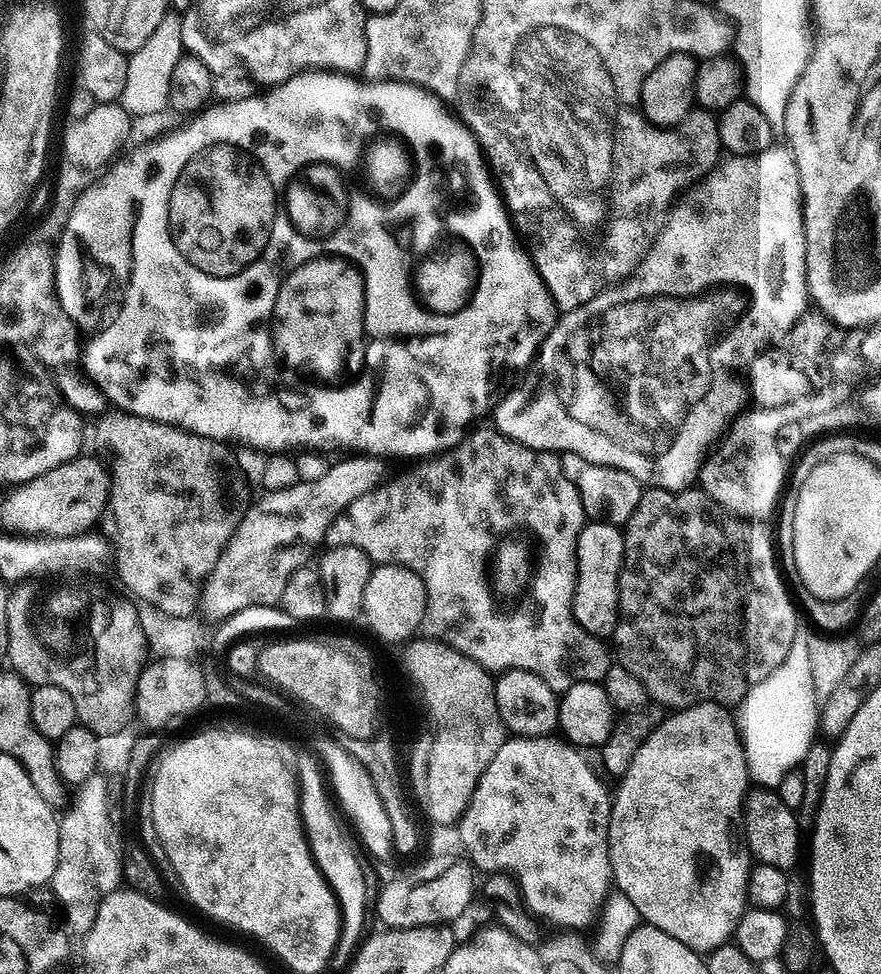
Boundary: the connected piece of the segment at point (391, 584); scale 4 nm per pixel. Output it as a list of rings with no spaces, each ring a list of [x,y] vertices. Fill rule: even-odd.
[[[380,562],[373,567],[370,580],[366,582],[363,619],[368,619],[372,632],[384,640],[396,644],[399,640],[408,642],[421,631],[426,610],[426,590],[422,578],[401,564]]]

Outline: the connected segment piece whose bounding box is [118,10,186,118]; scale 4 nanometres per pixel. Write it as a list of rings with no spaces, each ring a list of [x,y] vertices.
[[[168,11],[158,22],[158,30],[142,42],[137,52],[128,56],[128,69],[126,70],[126,86],[122,90],[118,101],[128,115],[133,118],[139,116],[156,116],[160,111],[168,108],[168,95],[170,82],[174,74],[174,66],[178,66],[178,58],[185,55],[182,40],[182,20],[175,11]]]

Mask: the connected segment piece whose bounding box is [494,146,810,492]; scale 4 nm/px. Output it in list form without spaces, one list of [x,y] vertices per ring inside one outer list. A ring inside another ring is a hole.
[[[787,146],[776,147],[763,148],[753,156],[729,155],[721,159],[699,183],[683,193],[685,204],[677,203],[667,213],[647,251],[623,280],[605,288],[590,298],[590,302],[563,313],[557,319],[536,354],[533,381],[522,381],[509,396],[501,395],[495,401],[494,427],[497,432],[535,452],[569,452],[586,458],[586,462],[615,468],[624,466],[626,474],[634,474],[634,478],[638,478],[641,485],[648,488],[681,492],[693,487],[700,475],[700,466],[706,459],[706,453],[723,437],[726,429],[745,407],[745,377],[728,376],[728,372],[743,373],[747,370],[754,358],[771,345],[768,343],[775,336],[787,337],[800,315],[810,308],[800,175],[796,159],[792,157],[792,149]],[[679,344],[681,360],[672,356],[672,351]],[[602,346],[606,348],[606,362],[602,362],[604,366],[610,366],[608,360],[612,354],[608,350],[614,350],[614,386],[622,386],[622,404],[626,404],[630,410],[626,430],[618,432],[614,438],[602,438],[600,434],[596,436],[588,432],[588,428],[572,422],[562,414],[562,410],[554,408],[550,402],[552,392],[544,388],[546,370],[566,370],[570,376],[596,374],[596,362]],[[670,382],[690,382],[690,386],[696,382],[696,386],[704,386],[704,392],[688,396],[688,421],[682,426],[676,450],[668,450],[676,452],[676,456],[658,458],[654,468],[652,462],[650,466],[646,464],[640,452],[638,456],[634,454],[636,450],[630,446],[630,436],[638,436],[638,426],[634,426],[638,424],[636,410],[650,406],[650,400],[654,398],[665,400],[670,394]]]

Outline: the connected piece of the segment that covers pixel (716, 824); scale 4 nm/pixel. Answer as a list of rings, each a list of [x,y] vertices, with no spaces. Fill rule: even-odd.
[[[720,702],[706,704],[691,704],[689,708],[681,708],[665,715],[658,727],[648,735],[646,742],[638,746],[638,754],[634,754],[634,762],[626,770],[624,776],[619,777],[614,795],[611,797],[612,813],[609,818],[609,860],[612,863],[612,879],[619,895],[630,898],[638,910],[641,921],[653,924],[658,930],[666,930],[670,938],[678,938],[695,952],[707,954],[729,943],[735,937],[736,925],[744,917],[748,902],[748,873],[750,871],[750,853],[742,843],[742,813],[744,798],[750,788],[748,763],[744,757],[744,746],[740,743],[740,733],[737,725],[728,717],[729,709]]]

